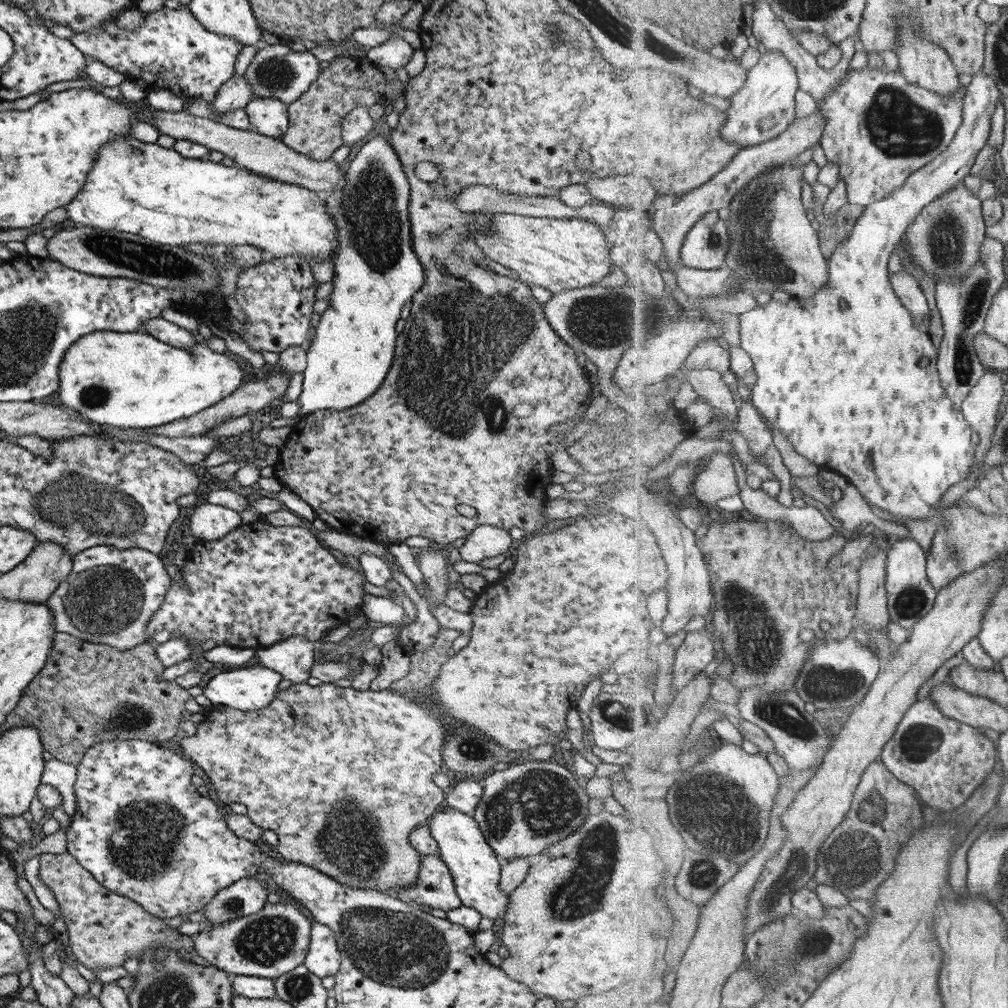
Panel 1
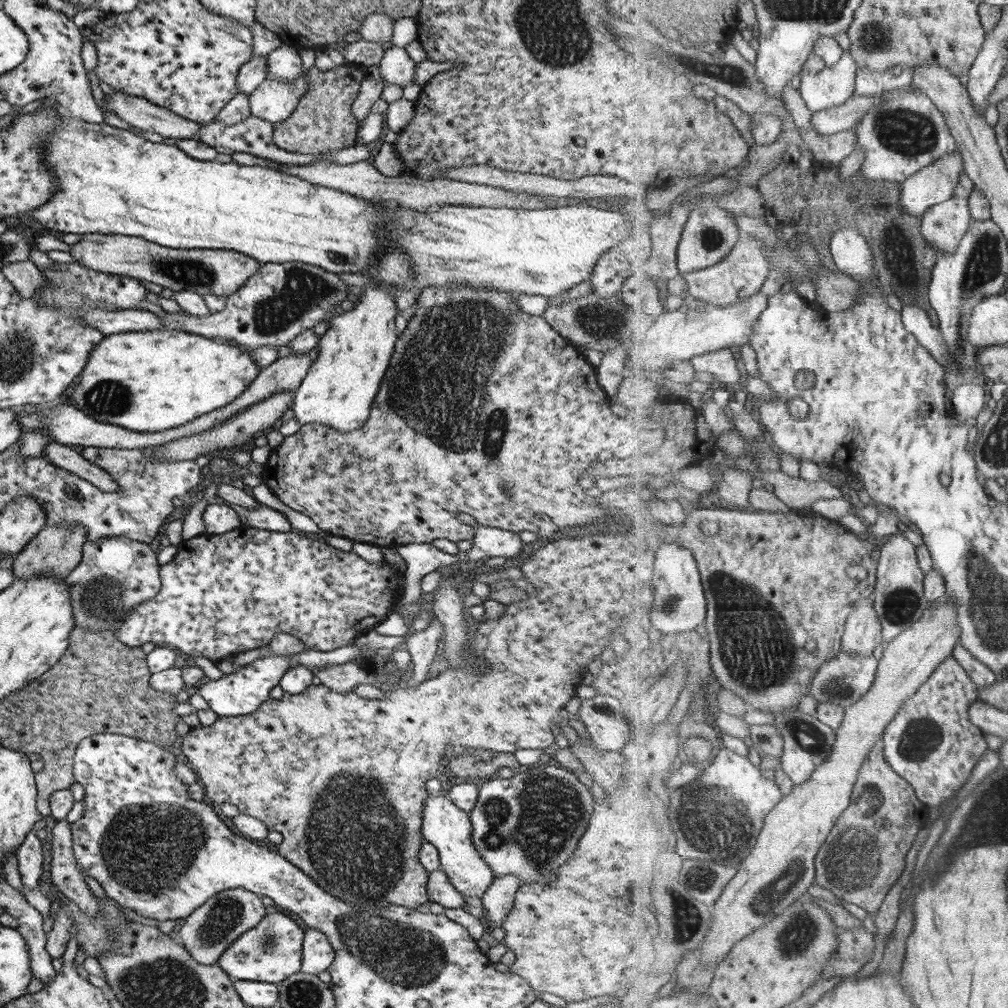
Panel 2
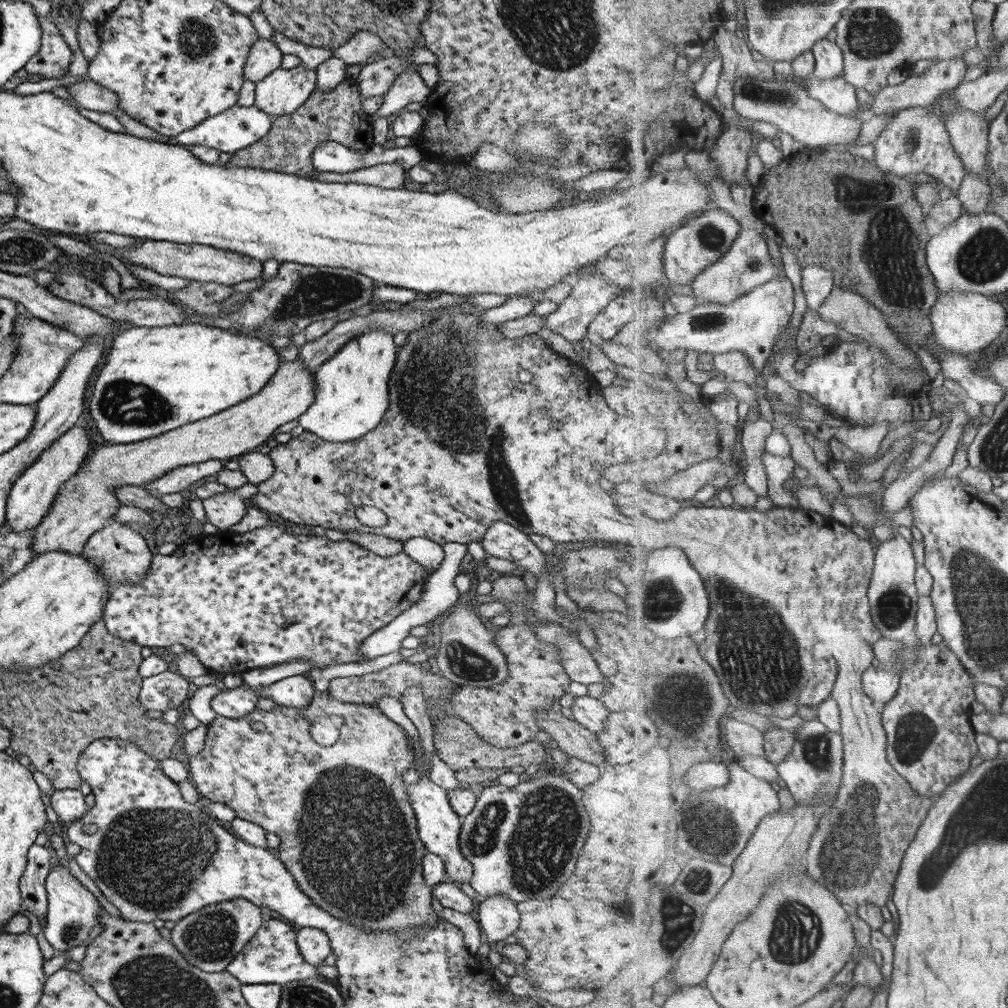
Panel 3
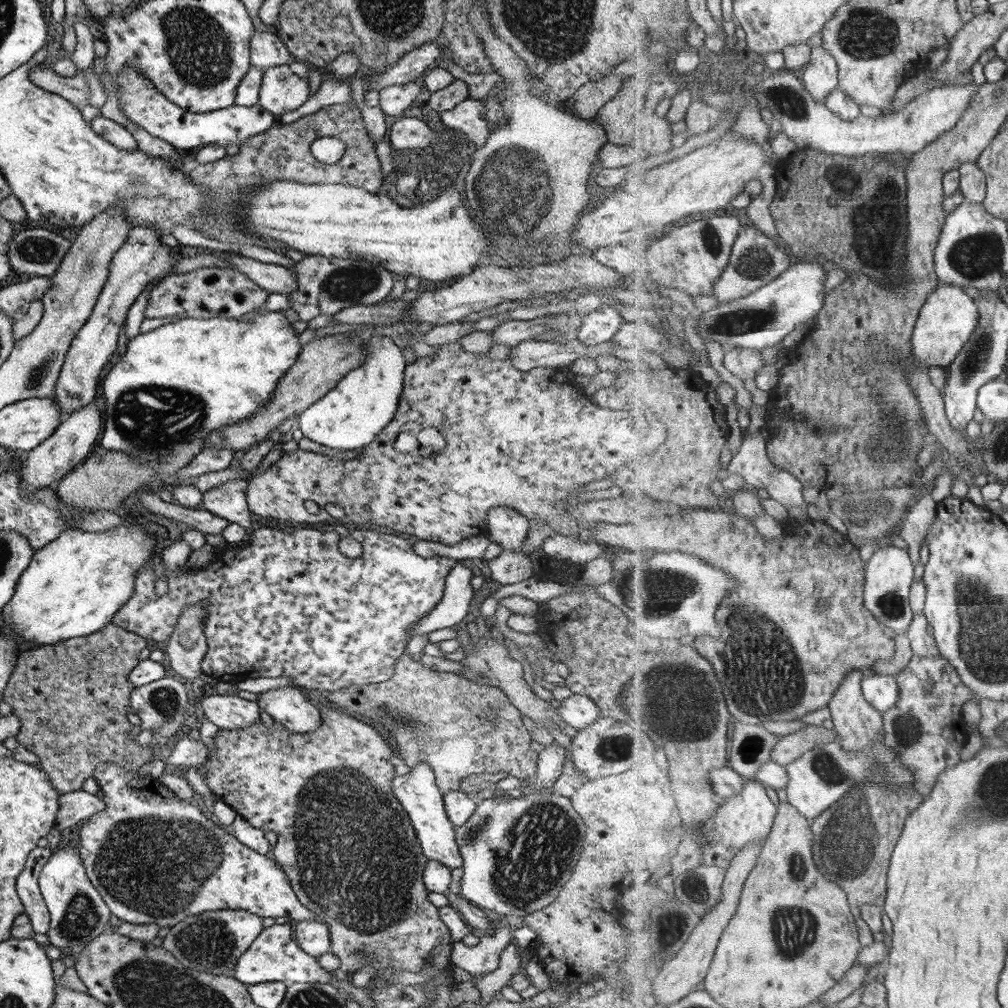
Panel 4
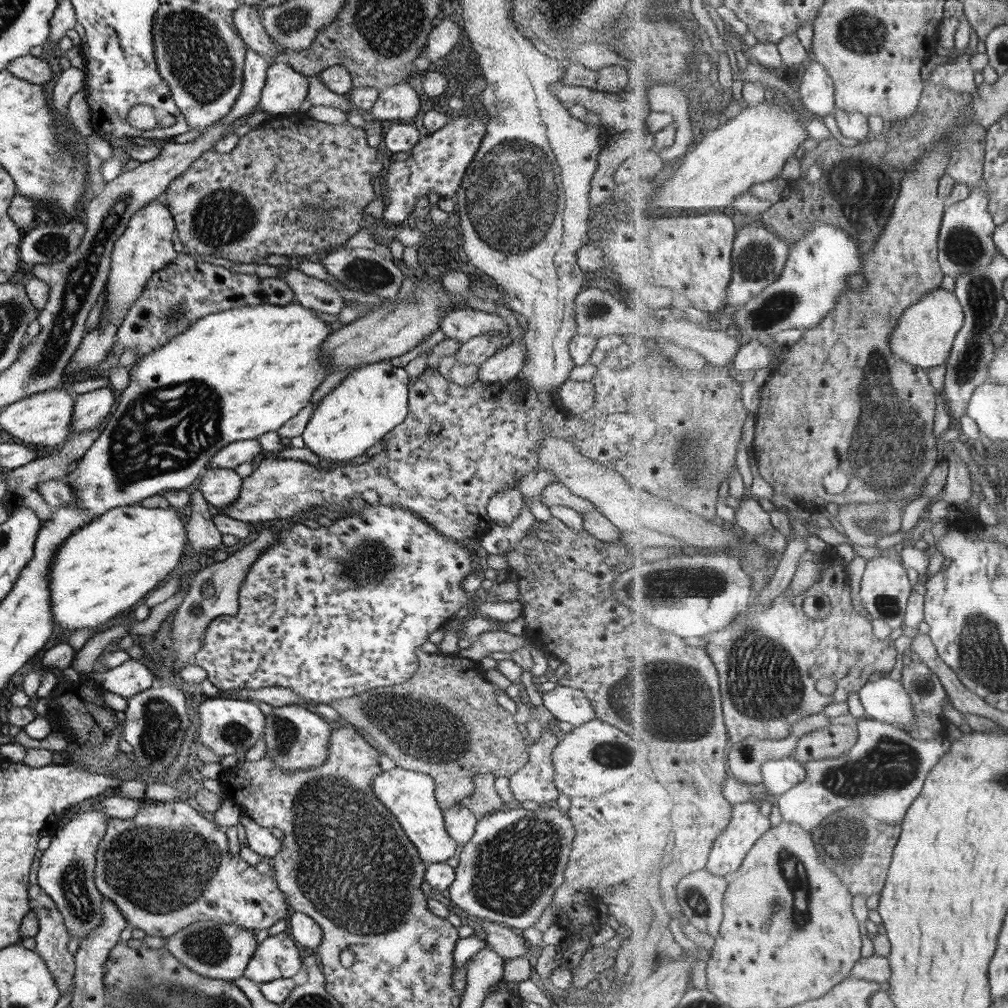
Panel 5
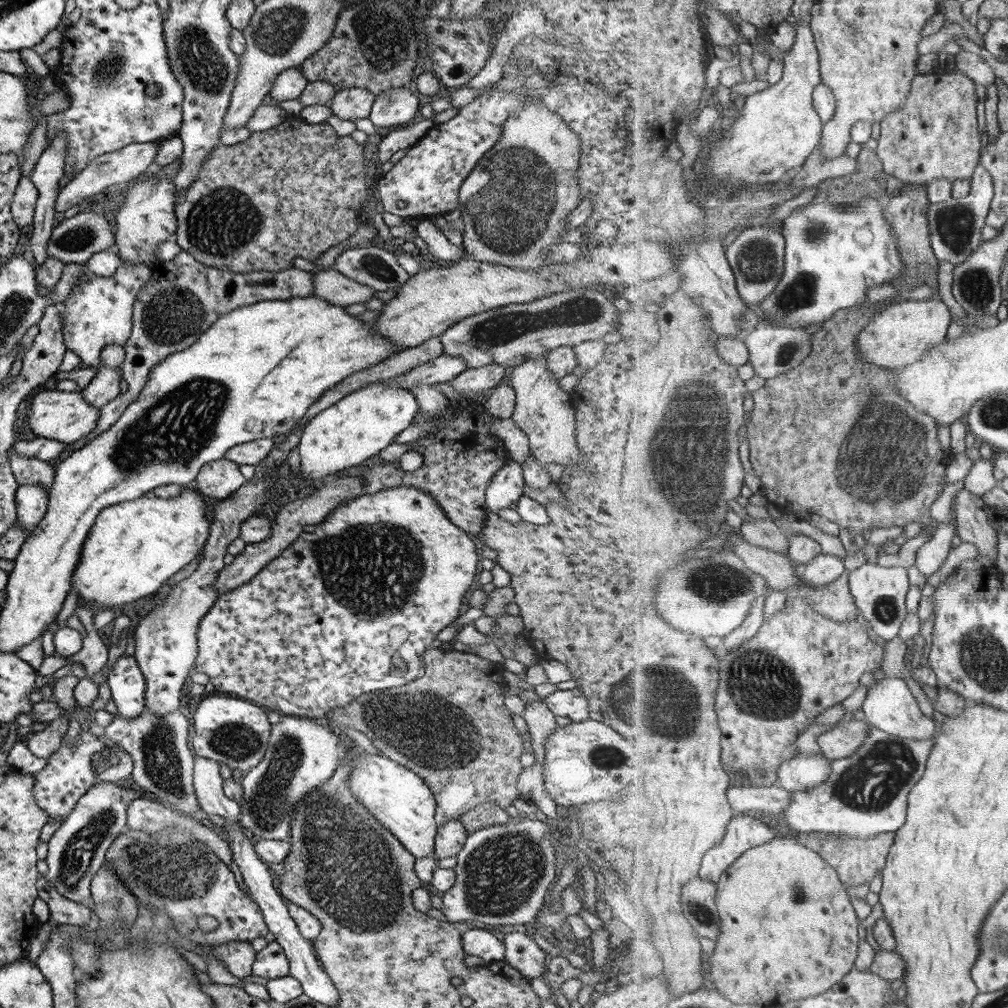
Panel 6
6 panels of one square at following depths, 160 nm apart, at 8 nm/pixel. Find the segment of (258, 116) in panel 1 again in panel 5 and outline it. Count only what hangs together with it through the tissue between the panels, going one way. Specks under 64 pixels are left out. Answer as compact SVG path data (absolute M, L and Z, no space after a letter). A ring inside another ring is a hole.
M279 60L267 67L258 106L272 117L291 116L298 112L307 93L306 76Z

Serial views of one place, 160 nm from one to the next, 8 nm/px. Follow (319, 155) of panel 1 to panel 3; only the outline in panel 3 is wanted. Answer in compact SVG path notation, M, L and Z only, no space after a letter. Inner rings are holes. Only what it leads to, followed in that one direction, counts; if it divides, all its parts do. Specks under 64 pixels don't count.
M344 78L328 91L315 88L310 97L291 114L272 118L270 129L251 146L231 154L226 167L270 170L307 177L312 170L310 156L314 147L325 140L338 142L352 151L371 147L372 129L368 116L362 110L361 98L356 83Z

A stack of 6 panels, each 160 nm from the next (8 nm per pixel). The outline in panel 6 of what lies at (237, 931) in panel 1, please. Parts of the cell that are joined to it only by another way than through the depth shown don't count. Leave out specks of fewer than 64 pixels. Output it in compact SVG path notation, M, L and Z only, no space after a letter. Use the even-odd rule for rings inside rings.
M271 941L256 952L251 972L266 980L288 975L288 960L277 942Z

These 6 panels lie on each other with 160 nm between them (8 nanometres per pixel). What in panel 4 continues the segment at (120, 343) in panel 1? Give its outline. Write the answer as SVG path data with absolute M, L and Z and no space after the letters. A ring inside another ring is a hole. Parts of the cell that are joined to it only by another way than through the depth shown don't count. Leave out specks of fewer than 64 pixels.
M263 309L259 313L260 315L255 315L251 321L246 321L246 319L241 321L236 318L179 319L173 323L160 325L149 332L138 333L129 339L125 353L111 366L111 370L105 374L103 382L101 382L101 394L103 394L103 432L101 432L99 441L101 448L113 452L120 450L134 461L151 467L154 470L154 480L157 479L165 484L174 484L175 473L182 469L197 453L205 450L204 438L213 431L224 430L227 425L238 423L254 415L261 405L268 403L283 372L287 372L297 360L301 345L297 342L296 331L291 327L290 321L286 320L283 312L270 312Z

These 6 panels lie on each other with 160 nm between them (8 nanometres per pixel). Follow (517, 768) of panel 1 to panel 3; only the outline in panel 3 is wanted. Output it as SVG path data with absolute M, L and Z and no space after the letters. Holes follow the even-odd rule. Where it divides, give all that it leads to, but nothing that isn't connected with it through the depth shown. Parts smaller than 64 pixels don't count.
M556 768L540 771L533 777L522 777L517 786L497 784L479 792L474 807L461 818L457 848L473 867L470 886L477 893L477 900L493 895L505 895L511 902L519 904L527 899L548 899L570 877L576 865L577 855L586 840L589 819L581 802L582 789L559 776Z

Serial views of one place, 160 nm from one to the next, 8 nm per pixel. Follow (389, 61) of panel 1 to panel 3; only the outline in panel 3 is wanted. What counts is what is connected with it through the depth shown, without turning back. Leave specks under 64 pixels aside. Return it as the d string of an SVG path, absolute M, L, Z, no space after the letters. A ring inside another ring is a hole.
M405 69L395 77L395 80L392 80L390 87L382 95L377 116L396 114L411 102L419 102L423 105L429 93L430 89L423 84L418 71Z

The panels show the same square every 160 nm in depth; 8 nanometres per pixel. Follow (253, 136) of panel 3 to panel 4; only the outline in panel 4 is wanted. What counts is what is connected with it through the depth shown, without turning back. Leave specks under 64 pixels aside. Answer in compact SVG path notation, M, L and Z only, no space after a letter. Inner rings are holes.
M134 66L118 70L116 80L118 108L131 122L144 128L151 136L160 138L174 148L197 148L197 146L241 144L244 140L267 130L276 123L276 117L258 103L251 106L231 105L227 108L203 114L185 113L183 109L167 100Z

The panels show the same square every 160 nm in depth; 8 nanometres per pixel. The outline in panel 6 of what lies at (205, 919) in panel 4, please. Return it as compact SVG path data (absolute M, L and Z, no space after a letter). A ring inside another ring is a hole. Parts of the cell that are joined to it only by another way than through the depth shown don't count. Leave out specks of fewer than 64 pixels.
M227 941L224 943L198 943L202 948L208 948L210 954L221 960L235 978L242 979L252 974L251 967L256 952L247 941Z

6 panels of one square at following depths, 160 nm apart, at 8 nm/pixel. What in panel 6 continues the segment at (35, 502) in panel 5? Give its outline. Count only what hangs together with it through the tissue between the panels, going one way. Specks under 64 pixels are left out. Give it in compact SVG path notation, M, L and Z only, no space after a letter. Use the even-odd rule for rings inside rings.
M183 251L175 254L171 260L157 261L154 266L151 265L149 282L141 286L133 302L132 327L122 346L125 355L119 373L120 378L127 384L127 390L103 405L93 430L82 439L73 441L69 445L64 444L60 454L54 456L55 460L61 461L85 442L107 430L119 418L124 408L137 398L153 366L157 366L169 354L181 352L187 346L191 346L217 317L261 301L309 297L313 294L312 278L311 272L297 269L286 269L275 273L263 270L246 274L221 272L195 262L189 253Z

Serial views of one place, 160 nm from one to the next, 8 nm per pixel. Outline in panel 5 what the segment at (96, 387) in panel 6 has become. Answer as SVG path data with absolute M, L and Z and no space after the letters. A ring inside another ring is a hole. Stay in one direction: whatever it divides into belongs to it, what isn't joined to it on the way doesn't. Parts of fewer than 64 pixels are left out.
M100 387L75 396L70 422L71 436L96 428L109 415L113 394L109 387Z

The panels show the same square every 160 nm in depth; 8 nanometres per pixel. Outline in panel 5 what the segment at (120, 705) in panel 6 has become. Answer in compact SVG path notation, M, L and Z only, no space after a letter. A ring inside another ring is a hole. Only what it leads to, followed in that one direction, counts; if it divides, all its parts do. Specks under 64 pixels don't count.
M132 658L114 668L107 669L105 673L92 671L86 675L90 681L99 683L103 690L117 694L125 700L154 685L154 675L151 670L140 660Z

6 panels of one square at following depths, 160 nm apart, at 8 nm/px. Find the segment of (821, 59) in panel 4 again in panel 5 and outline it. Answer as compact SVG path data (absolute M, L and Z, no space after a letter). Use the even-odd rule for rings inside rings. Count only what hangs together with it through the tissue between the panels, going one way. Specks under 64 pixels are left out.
M817 60L809 62L800 76L799 93L805 107L821 117L833 115L836 107L836 82L826 66Z

